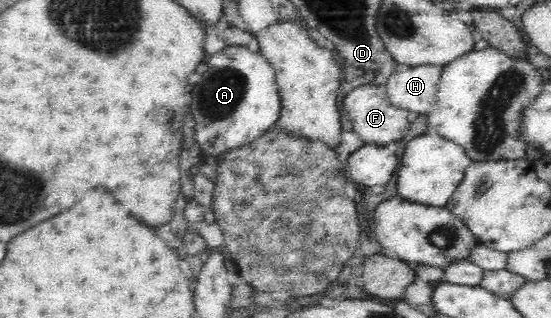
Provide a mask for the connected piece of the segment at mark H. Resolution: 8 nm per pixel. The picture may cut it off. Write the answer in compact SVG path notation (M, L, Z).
M397 65L385 86L389 102L396 107L426 115L437 100L441 65Z

